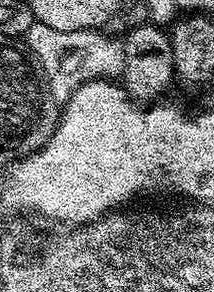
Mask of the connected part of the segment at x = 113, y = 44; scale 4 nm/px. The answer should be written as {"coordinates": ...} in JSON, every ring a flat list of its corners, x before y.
{"coordinates":[[35,23,29,26,25,43,28,50,39,59,49,90,56,101,66,102,82,84,90,80,115,80,122,77,125,66,125,50,122,43,114,40,103,30,53,30,53,26]]}

